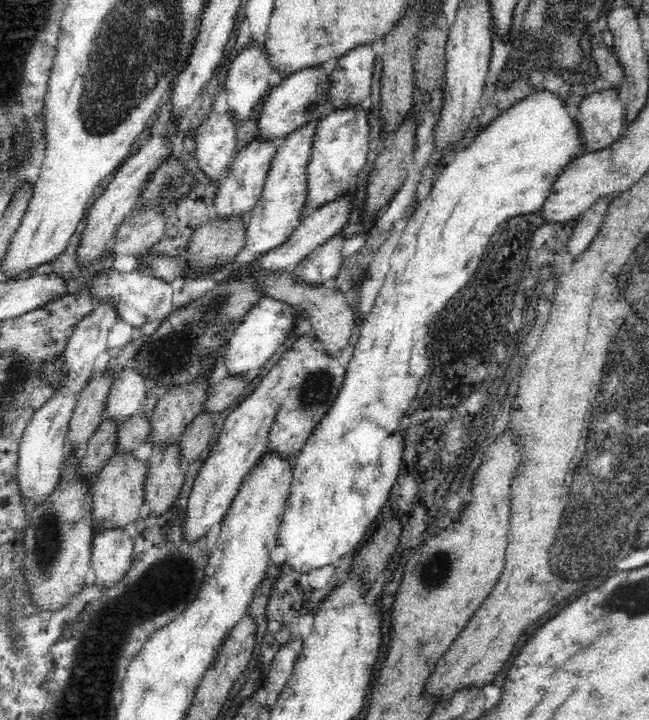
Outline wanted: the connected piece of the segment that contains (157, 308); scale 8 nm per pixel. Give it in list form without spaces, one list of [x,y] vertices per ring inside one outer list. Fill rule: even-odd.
[[[112,267],[109,271],[100,273],[97,277],[90,276],[90,281],[87,282],[87,288],[95,294],[96,300],[93,308],[102,304],[102,302],[110,302],[113,308],[116,308],[118,318],[127,322],[136,328],[154,322],[166,317],[175,309],[172,305],[172,287],[166,281],[156,278],[152,275],[144,276],[140,271],[135,270],[129,273],[122,273]]]

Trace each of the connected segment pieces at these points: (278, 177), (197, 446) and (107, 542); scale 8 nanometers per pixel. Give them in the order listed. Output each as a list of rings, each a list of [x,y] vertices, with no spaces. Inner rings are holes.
[[[310,121],[283,138],[282,144],[274,156],[263,186],[263,192],[254,204],[252,212],[246,218],[247,232],[244,248],[256,257],[262,257],[266,253],[270,253],[271,250],[278,249],[283,242],[286,242],[306,212],[307,166],[310,162],[317,122]]]
[[[200,412],[196,418],[184,429],[178,441],[179,457],[186,462],[194,462],[202,458],[210,449],[210,441],[215,431],[215,424],[219,415],[214,412]]]
[[[109,529],[95,534],[91,549],[91,567],[94,568],[97,586],[112,588],[114,582],[120,582],[124,578],[132,564],[133,548],[134,541],[128,536],[126,529]]]

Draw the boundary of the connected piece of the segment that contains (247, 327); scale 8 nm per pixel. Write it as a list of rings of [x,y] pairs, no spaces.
[[[263,296],[252,306],[246,316],[238,322],[234,332],[226,342],[226,347],[222,350],[226,357],[222,361],[228,368],[230,375],[246,374],[253,375],[263,368],[269,358],[278,350],[278,346],[283,344],[290,332],[294,330],[296,312],[290,303],[282,302],[280,299]]]

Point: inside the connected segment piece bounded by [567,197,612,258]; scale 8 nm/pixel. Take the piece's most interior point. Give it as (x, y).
(588, 225)

